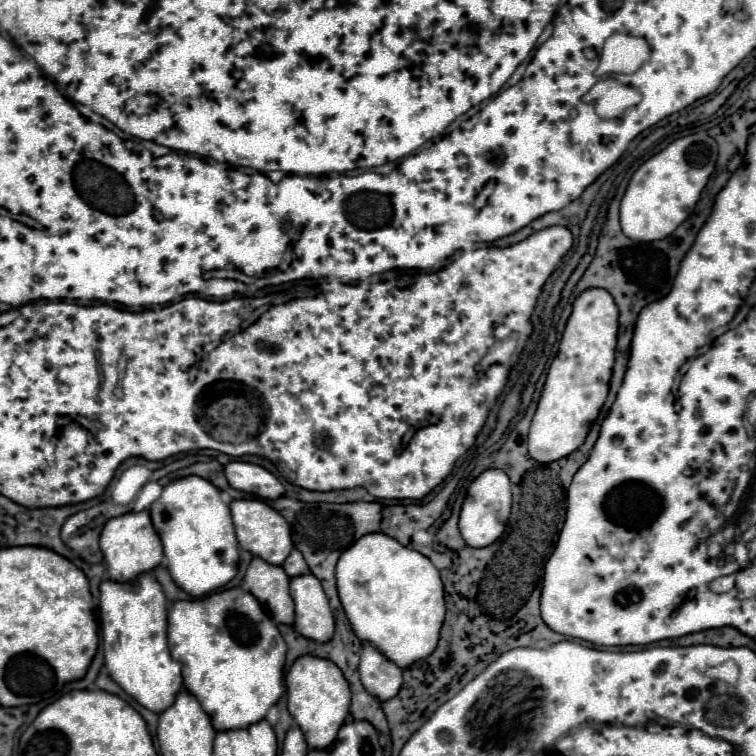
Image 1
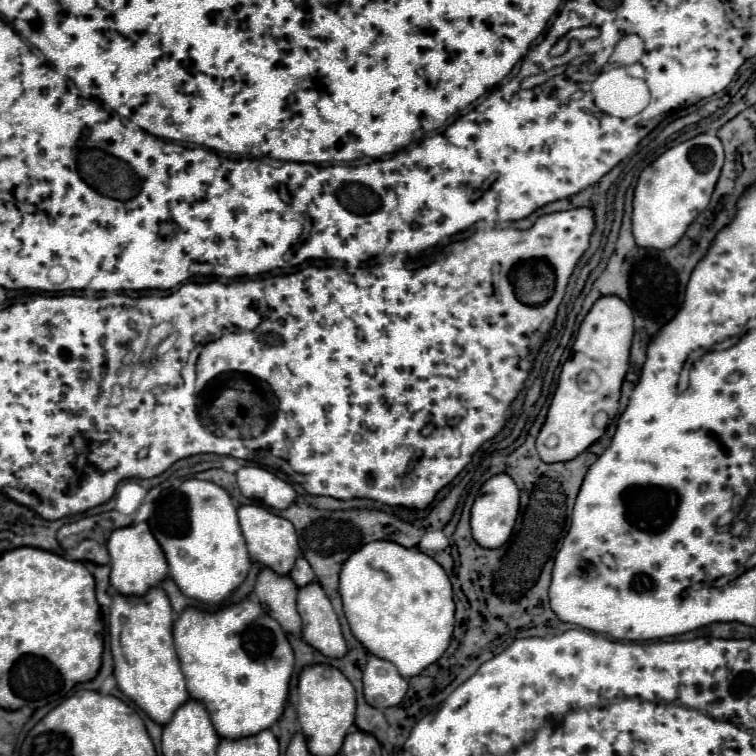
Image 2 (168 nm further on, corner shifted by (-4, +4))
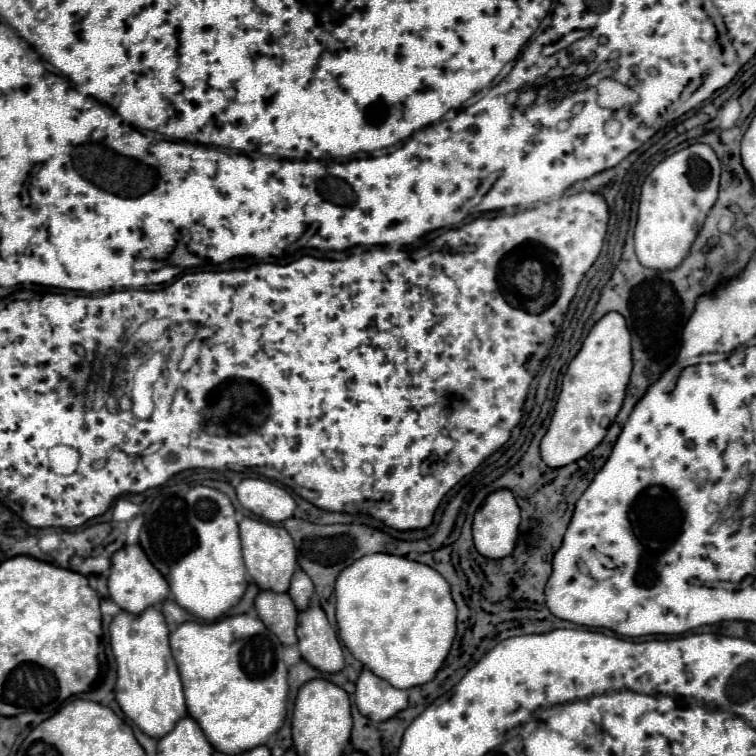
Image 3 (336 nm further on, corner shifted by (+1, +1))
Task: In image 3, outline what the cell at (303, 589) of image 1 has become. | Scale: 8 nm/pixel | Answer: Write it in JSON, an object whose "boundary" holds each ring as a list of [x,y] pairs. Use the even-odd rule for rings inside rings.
{"boundary":[[[319,605],[301,611],[297,617],[297,637],[301,657],[321,673],[339,673],[345,665],[343,651]]]}

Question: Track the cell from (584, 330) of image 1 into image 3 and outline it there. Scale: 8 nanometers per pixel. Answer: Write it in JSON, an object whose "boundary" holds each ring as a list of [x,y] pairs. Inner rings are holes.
{"boundary":[[[609,313],[595,323],[581,351],[575,355],[567,373],[563,375],[563,387],[555,405],[555,413],[551,417],[549,431],[541,441],[541,457],[549,467],[565,467],[587,455],[603,441],[607,429],[601,425],[601,421],[611,421],[617,417],[625,399],[631,369],[633,361],[629,329],[621,315]]]}

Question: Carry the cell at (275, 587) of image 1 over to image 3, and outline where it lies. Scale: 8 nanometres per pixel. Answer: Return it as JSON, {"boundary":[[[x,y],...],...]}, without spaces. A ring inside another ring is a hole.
{"boundary":[[[261,591],[255,599],[255,611],[265,627],[269,627],[269,631],[273,631],[283,645],[297,643],[297,607],[293,607],[287,593],[273,595],[273,591]]]}

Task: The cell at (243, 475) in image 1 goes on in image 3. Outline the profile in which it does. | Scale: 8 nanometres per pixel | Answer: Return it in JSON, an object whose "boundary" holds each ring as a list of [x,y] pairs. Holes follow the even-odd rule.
{"boundary":[[[243,479],[235,491],[239,503],[245,509],[271,523],[281,523],[293,517],[293,511],[297,507],[293,497],[283,487],[271,481]]]}

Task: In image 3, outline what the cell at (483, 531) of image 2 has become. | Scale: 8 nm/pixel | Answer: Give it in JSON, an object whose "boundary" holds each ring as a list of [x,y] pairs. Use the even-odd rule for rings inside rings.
{"boundary":[[[509,489],[491,493],[473,519],[473,541],[487,559],[503,559],[515,549],[519,507]]]}

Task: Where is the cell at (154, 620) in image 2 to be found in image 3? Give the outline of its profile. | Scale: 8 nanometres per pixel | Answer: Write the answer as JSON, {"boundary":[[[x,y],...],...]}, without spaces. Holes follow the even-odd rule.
{"boundary":[[[149,607],[139,615],[121,611],[111,627],[111,649],[117,659],[117,691],[115,699],[121,711],[149,737],[165,737],[175,723],[187,715],[185,697],[181,689],[181,677],[177,663],[169,647],[169,629],[159,609]]]}

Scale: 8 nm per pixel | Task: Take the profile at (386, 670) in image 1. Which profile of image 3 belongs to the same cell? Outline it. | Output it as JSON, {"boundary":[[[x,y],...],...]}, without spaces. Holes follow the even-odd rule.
{"boundary":[[[363,669],[357,679],[355,705],[361,715],[373,723],[381,723],[407,707],[407,691],[395,689],[389,681]]]}

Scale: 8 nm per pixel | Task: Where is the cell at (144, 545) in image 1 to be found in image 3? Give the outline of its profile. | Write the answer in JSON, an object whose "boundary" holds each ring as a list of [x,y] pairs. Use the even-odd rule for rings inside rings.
{"boundary":[[[127,545],[117,555],[113,555],[111,573],[109,573],[109,597],[127,613],[141,615],[147,607],[159,605],[169,597],[169,585],[161,579],[161,573],[145,559],[145,553],[139,545]]]}

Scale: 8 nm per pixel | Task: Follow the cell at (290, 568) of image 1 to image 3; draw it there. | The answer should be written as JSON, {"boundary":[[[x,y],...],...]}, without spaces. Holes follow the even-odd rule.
{"boundary":[[[297,569],[297,575],[293,575],[293,583],[289,587],[289,597],[293,599],[299,611],[305,611],[311,605],[313,595],[315,595],[313,581],[305,575],[305,571]]]}

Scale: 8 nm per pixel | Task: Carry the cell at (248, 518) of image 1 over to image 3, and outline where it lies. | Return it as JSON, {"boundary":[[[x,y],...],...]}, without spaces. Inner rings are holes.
{"boundary":[[[245,517],[239,523],[239,529],[241,529],[241,547],[243,547],[245,567],[247,567],[247,573],[251,575],[251,579],[255,581],[255,585],[259,589],[287,593],[291,577],[297,569],[297,551],[295,551],[291,535],[279,525],[255,521],[249,517]]]}

